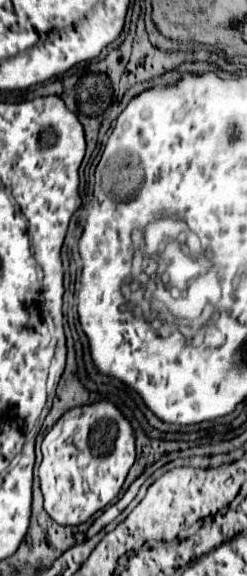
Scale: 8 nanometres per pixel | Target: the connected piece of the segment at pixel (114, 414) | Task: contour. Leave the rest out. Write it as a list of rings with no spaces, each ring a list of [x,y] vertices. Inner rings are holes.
[[[110,400],[66,410],[42,442],[40,482],[44,510],[64,526],[78,526],[108,506],[120,492],[130,466],[136,460],[136,436],[132,424]]]

